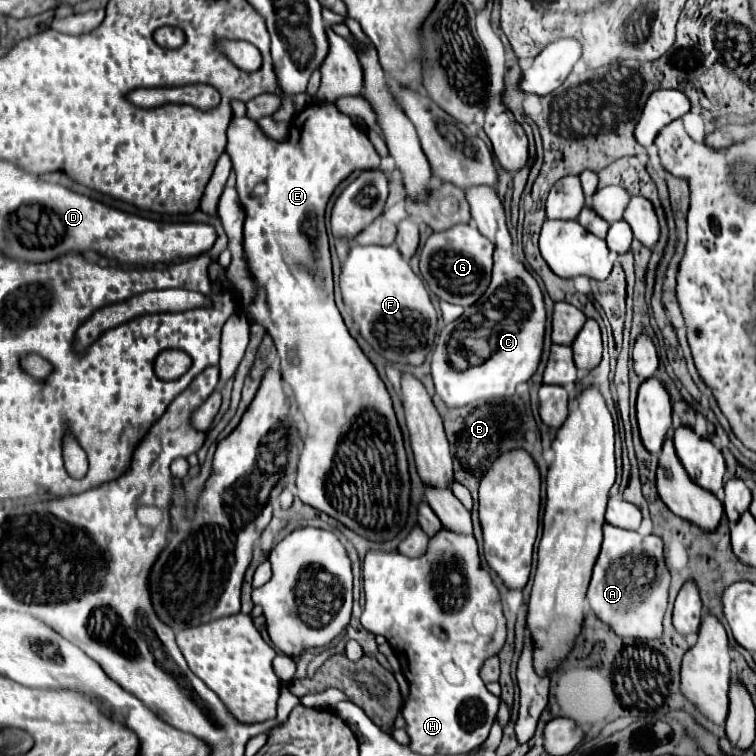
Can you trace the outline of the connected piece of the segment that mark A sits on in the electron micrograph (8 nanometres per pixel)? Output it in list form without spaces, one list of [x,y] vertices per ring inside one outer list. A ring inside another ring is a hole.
[[[603,524],[603,544],[593,566],[593,576],[587,590],[591,610],[599,620],[607,622],[621,636],[657,638],[661,636],[661,620],[667,608],[669,572],[663,562],[663,542],[657,536],[639,536],[637,532]],[[649,566],[647,586],[635,582],[635,570]]]

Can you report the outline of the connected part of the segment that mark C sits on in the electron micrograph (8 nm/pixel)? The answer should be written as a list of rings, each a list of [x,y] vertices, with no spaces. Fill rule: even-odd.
[[[489,186],[465,188],[465,198],[479,232],[495,244],[495,264],[493,280],[481,300],[465,308],[463,316],[447,324],[435,340],[431,356],[433,384],[435,392],[447,408],[469,405],[477,408],[513,396],[517,384],[527,382],[535,374],[541,360],[545,336],[543,294],[535,278],[511,252],[511,234],[507,230],[505,212],[495,190]],[[457,342],[461,344],[461,348],[457,348]]]

